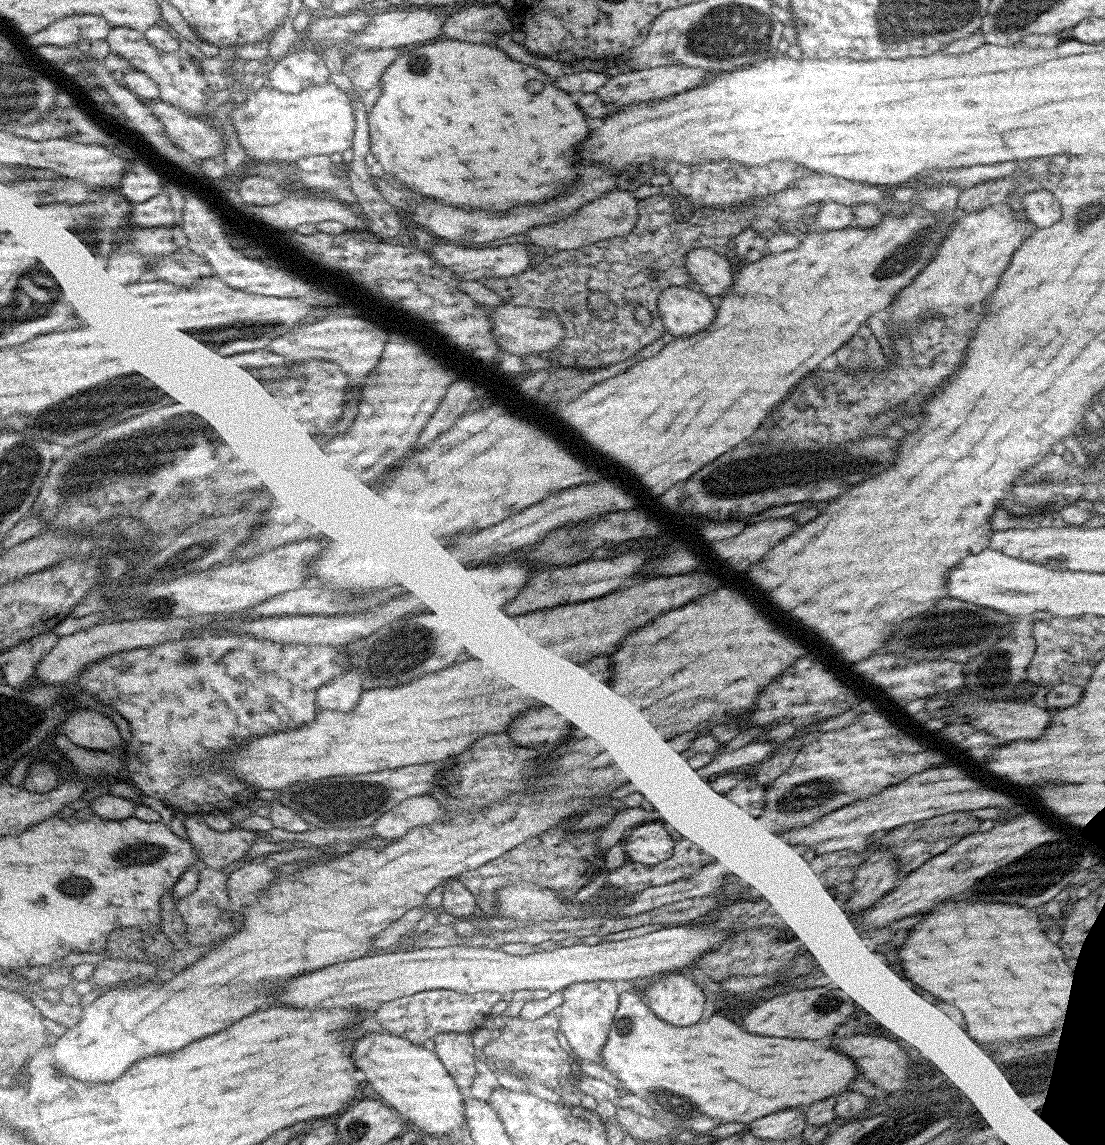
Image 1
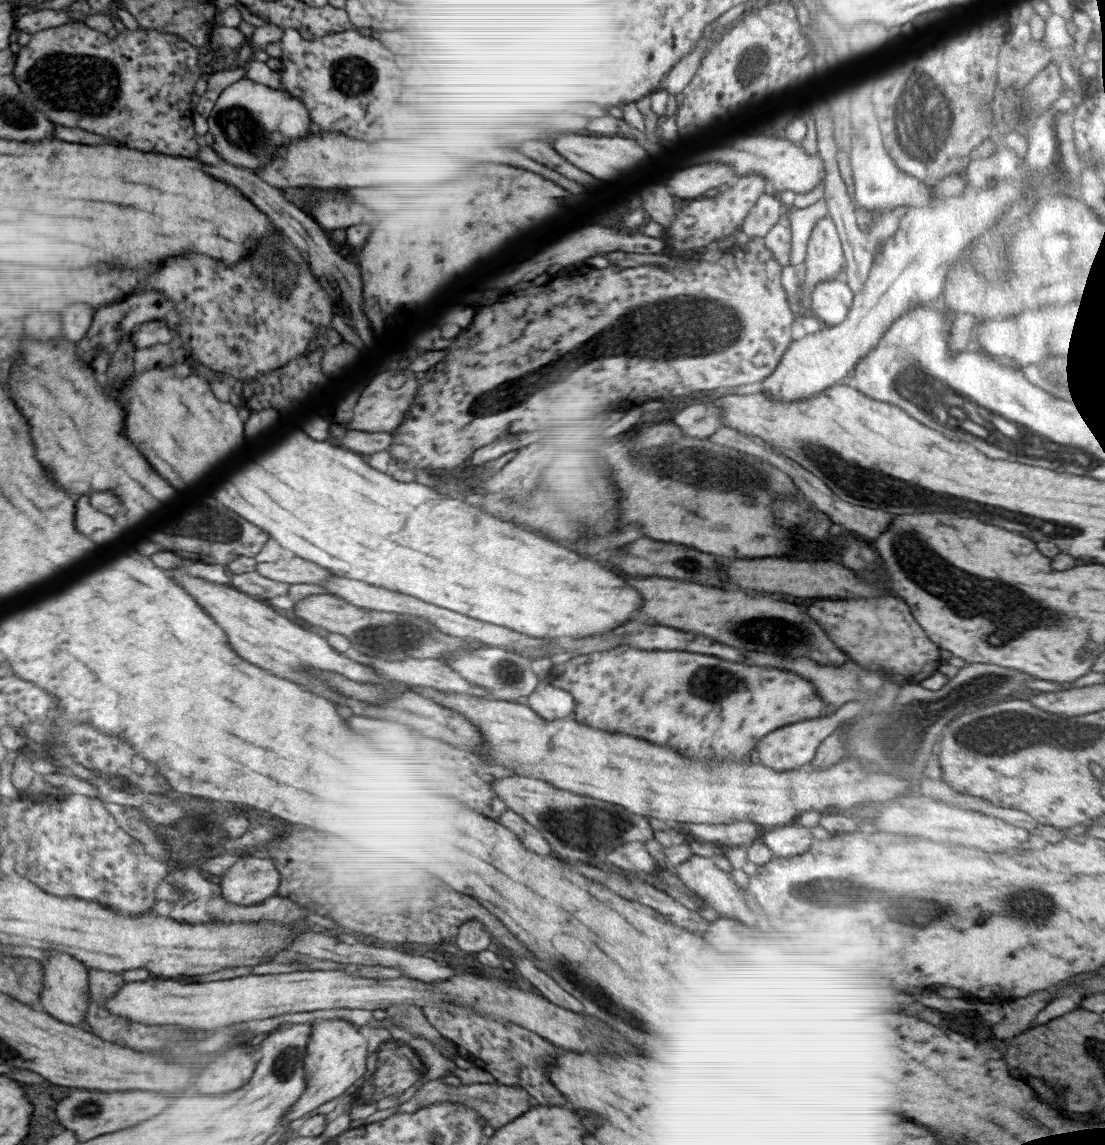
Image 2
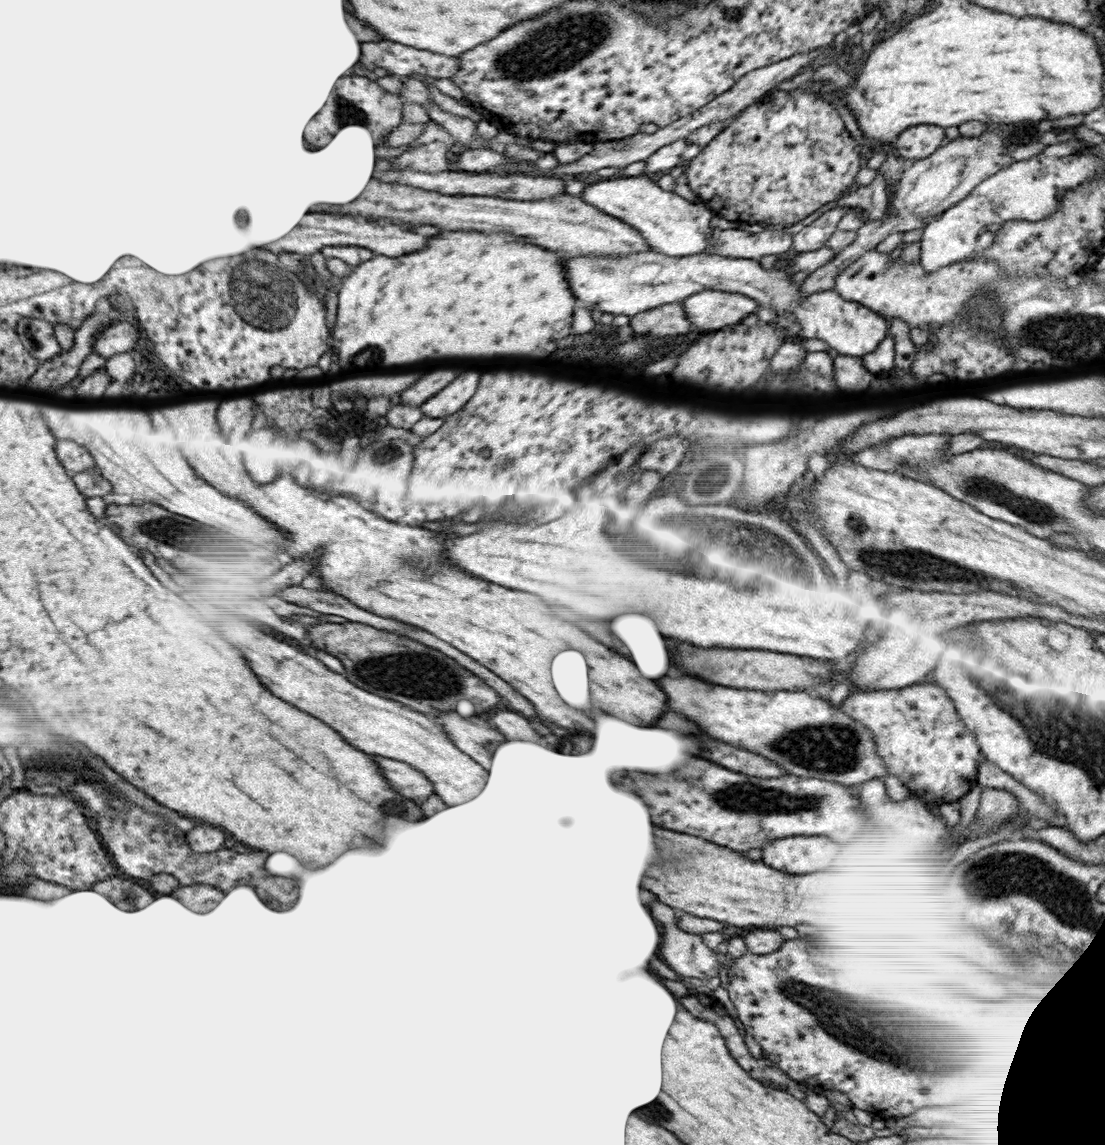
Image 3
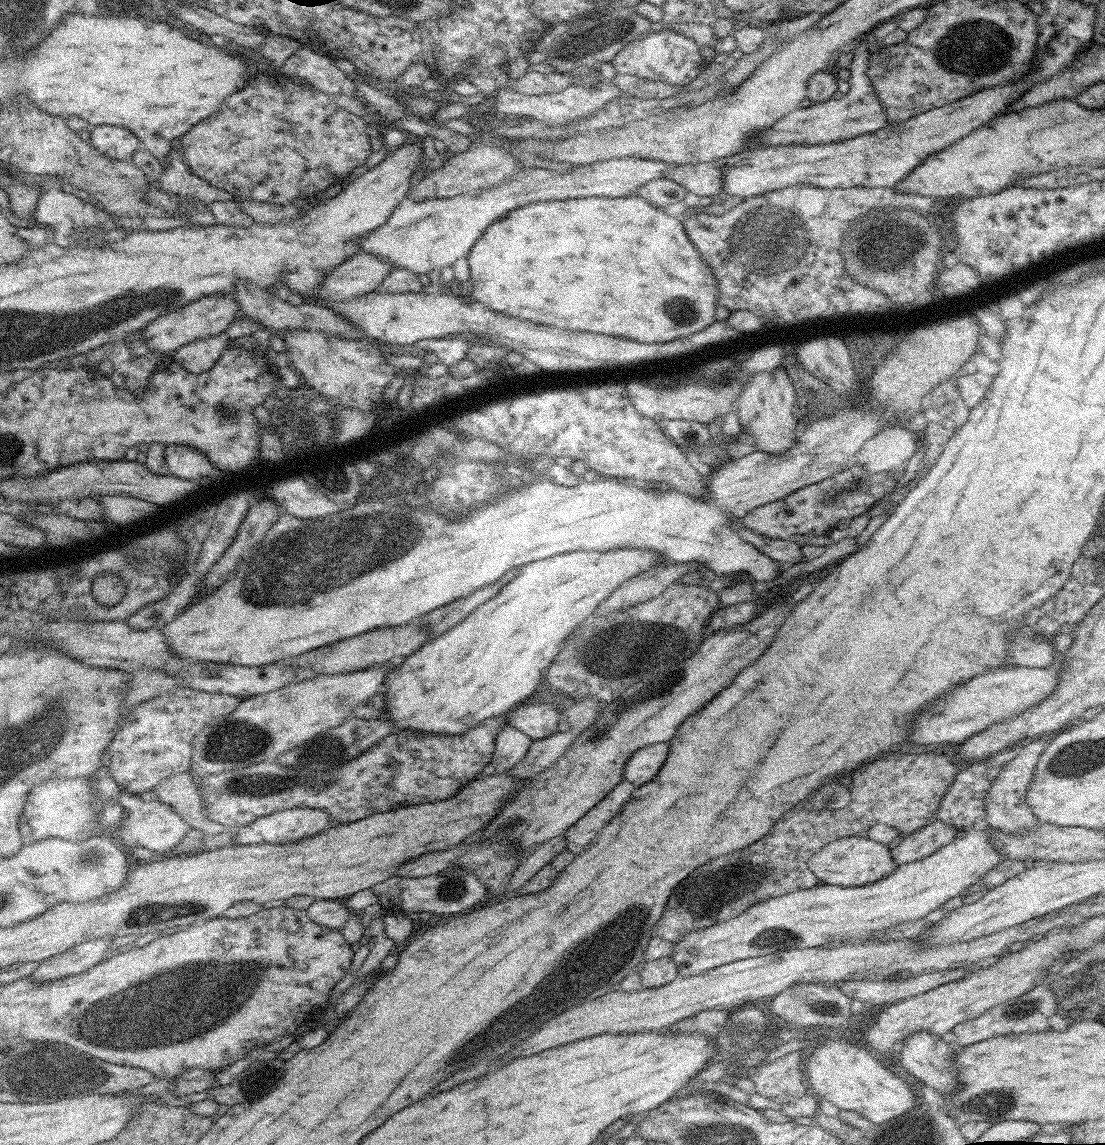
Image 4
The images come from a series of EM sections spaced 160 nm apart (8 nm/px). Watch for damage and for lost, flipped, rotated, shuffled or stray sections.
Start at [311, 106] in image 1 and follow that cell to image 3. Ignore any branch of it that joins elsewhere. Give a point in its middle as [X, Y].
[558, 221]

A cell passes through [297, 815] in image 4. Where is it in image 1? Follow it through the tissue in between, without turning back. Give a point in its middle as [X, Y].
[92, 729]

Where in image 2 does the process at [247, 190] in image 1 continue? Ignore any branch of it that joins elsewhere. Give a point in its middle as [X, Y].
[660, 206]

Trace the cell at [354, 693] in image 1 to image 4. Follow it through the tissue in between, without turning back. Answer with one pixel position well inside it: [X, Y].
[511, 745]

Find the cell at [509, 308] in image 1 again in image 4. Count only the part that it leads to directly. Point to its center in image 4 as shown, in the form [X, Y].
[692, 384]

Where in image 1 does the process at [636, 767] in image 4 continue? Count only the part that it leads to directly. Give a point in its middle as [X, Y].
[546, 729]

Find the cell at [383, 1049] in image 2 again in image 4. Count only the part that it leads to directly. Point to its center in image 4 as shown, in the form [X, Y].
[781, 1081]

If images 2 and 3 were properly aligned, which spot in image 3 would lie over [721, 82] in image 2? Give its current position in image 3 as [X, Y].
[758, 129]

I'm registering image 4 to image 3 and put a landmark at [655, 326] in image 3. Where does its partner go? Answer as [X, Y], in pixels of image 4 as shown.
[391, 296]

